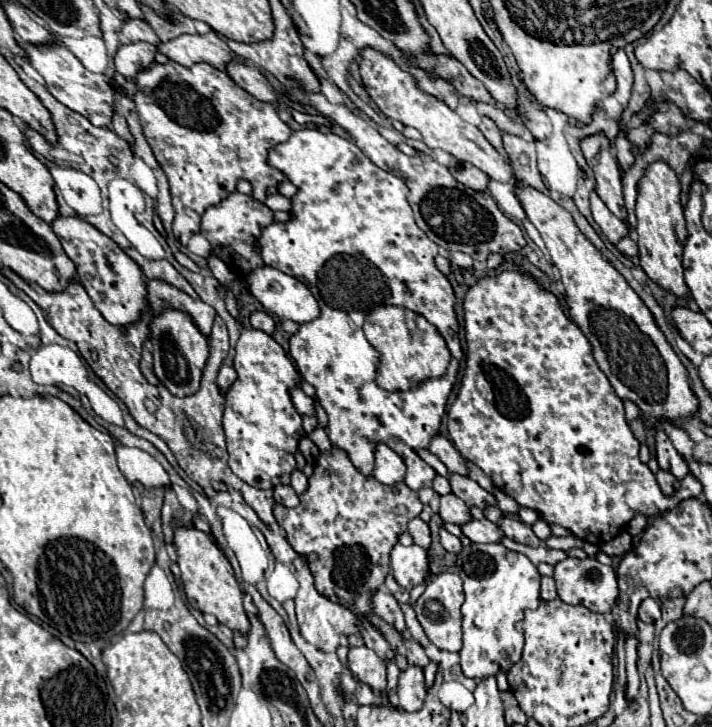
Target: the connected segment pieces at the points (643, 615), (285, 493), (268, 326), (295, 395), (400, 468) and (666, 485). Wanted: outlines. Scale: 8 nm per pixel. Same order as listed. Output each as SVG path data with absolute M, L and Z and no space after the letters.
M644 599L644 603L640 603L638 617L644 623L656 623L660 619L660 603L658 603L658 599Z
M276 485L274 487L274 499L276 499L276 503L286 505L286 507L296 507L300 503L296 491L292 491L290 485Z
M252 311L250 313L250 323L252 323L254 329L260 329L268 335L272 335L272 331L274 331L274 321L266 311Z
M292 387L290 399L300 415L314 415L314 399L308 397L300 387Z
M380 443L374 455L374 477L384 485L394 485L404 479L404 473L406 467L400 455L396 455L390 447L384 447L384 443Z
M658 469L658 473L656 473L656 479L658 479L658 483L660 483L660 487L662 487L662 491L664 493L668 493L668 495L672 495L678 487L680 487L680 483L678 483L678 479L670 473L670 471L664 471L664 469Z

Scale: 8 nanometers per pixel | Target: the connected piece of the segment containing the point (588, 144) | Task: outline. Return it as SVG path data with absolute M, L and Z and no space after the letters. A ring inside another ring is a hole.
M594 135L582 139L582 153L586 157L586 163L594 171L596 177L596 193L600 199L608 205L608 209L626 223L628 231L634 229L626 221L626 207L622 199L622 183L620 183L620 167L612 155L612 149L604 135Z

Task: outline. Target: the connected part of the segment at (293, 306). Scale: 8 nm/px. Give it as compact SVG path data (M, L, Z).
M262 265L262 267L256 267L256 271L242 275L242 279L248 283L250 293L264 305L264 309L278 315L280 319L290 319L290 321L296 321L302 325L302 323L308 323L320 315L318 303L312 297L312 293L308 291L308 287L304 283L300 283L296 277L282 273L280 269Z

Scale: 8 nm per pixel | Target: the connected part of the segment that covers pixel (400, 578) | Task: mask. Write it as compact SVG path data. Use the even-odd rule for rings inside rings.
M396 543L394 549L390 551L390 569L392 569L392 575L394 575L394 579L396 579L396 583L400 587L412 589L414 585L422 583L424 577L426 577L426 573L428 573L428 553L422 547L418 547L418 545L404 547L404 545Z

